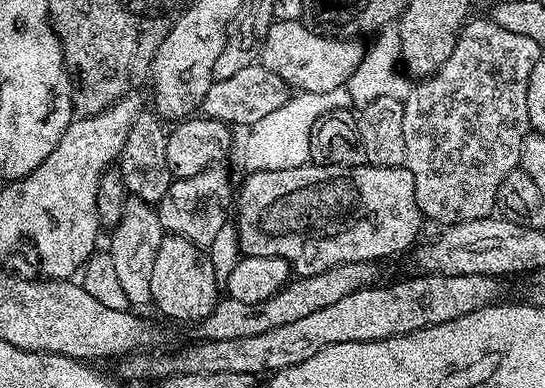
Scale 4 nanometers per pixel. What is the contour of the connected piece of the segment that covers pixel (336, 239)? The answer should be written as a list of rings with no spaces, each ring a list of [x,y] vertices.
[[[308,162],[301,165],[300,168],[255,170],[252,173],[252,176],[244,178],[243,185],[240,188],[238,185],[237,199],[233,204],[234,211],[239,211],[237,231],[239,233],[240,249],[249,256],[276,256],[281,258],[287,261],[299,276],[321,274],[327,272],[333,266],[348,264],[349,262],[365,262],[366,260],[383,262],[386,256],[395,256],[398,252],[405,251],[407,247],[410,249],[416,243],[415,235],[418,234],[419,227],[425,224],[424,214],[417,206],[417,190],[413,182],[413,174],[405,166],[402,168],[378,168],[366,162],[351,164],[350,166],[344,166],[339,162]]]

